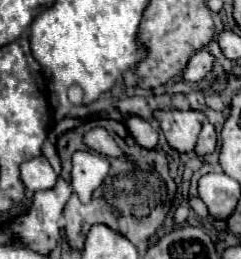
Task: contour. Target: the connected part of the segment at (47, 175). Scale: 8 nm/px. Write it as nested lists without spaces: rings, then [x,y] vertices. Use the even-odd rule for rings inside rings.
[[[35,157],[21,163],[21,181],[29,191],[43,191],[55,185],[57,173],[45,157]]]

